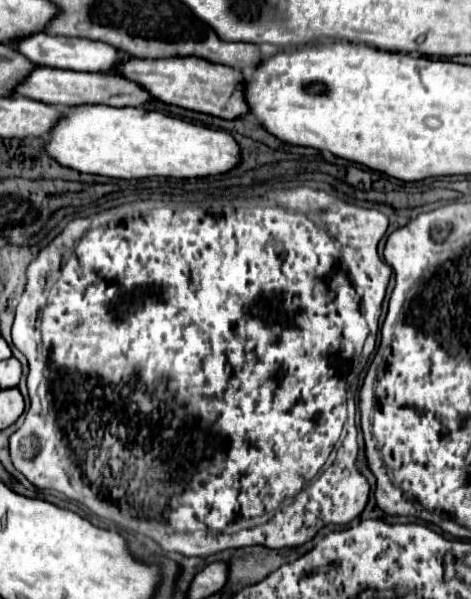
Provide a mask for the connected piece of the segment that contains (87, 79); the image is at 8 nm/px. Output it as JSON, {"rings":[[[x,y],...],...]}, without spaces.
{"rings":[[[38,67],[32,75],[28,75],[16,87],[16,95],[24,95],[34,101],[64,105],[64,107],[76,107],[80,103],[96,103],[96,105],[110,105],[110,107],[140,107],[152,99],[148,91],[142,91],[142,87],[138,87],[130,79],[122,79],[122,75],[76,73],[76,71],[50,69],[50,67]]]}

